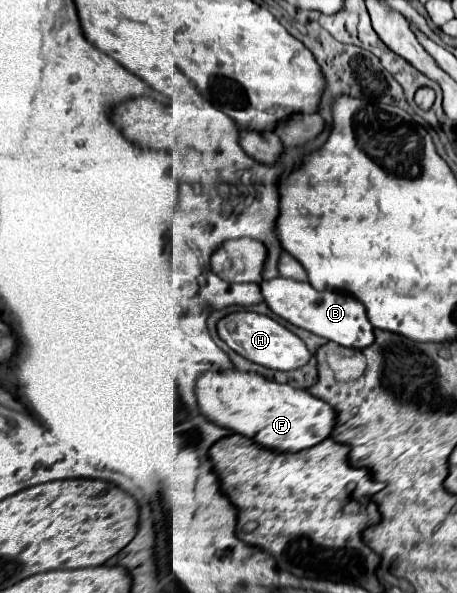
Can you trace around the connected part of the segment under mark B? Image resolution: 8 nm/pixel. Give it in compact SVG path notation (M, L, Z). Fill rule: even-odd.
M275 277L271 281L261 283L261 293L269 305L269 309L279 315L281 319L303 327L319 337L325 337L329 341L335 341L343 347L351 349L365 349L375 341L373 325L369 323L369 317L365 313L365 305L359 305L359 301L353 295L347 293L333 293L333 291L317 291L309 283L301 283L295 279Z

